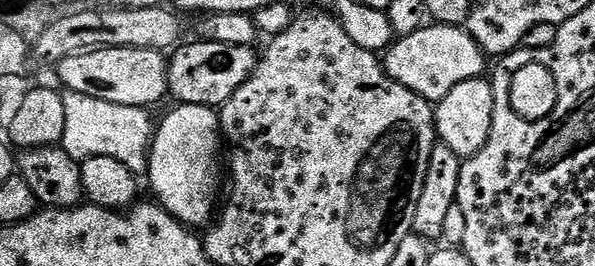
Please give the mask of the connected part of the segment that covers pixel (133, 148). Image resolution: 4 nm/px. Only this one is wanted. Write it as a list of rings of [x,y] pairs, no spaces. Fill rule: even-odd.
[[[66,93],[63,108],[67,112],[63,145],[71,157],[84,160],[95,156],[111,156],[122,161],[136,176],[148,171],[155,122],[149,119],[150,111],[146,107],[111,104],[107,100],[95,100],[95,96]]]

